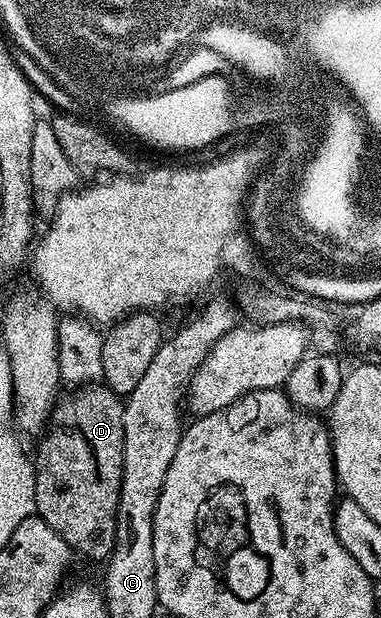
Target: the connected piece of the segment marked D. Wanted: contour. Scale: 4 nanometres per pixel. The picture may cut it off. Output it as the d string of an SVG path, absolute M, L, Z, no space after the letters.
M83 384L70 395L59 397L54 411L50 414L50 421L44 431L42 443L38 446L38 455L33 455L34 463L34 509L37 517L43 518L57 534L70 546L71 551L83 554L86 558L105 560L114 551L114 537L116 536L116 516L118 515L118 501L120 500L120 484L122 483L122 461L124 460L124 402L119 395L112 393L105 384Z

